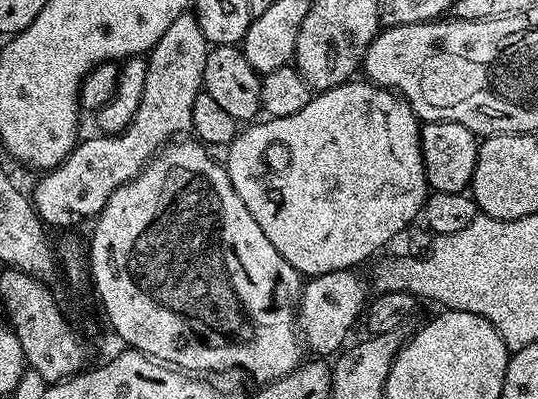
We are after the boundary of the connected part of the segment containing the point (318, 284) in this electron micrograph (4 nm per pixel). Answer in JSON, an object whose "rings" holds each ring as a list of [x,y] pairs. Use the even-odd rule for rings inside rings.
{"rings":[[[350,269],[348,271],[332,271],[331,273],[323,273],[322,275],[312,276],[302,286],[301,301],[299,304],[299,327],[303,332],[304,342],[313,351],[318,351],[318,356],[329,357],[334,353],[340,352],[346,346],[347,340],[345,338],[349,335],[349,330],[356,325],[357,319],[362,318],[363,312],[367,307],[367,295],[365,299],[365,287],[367,291],[367,283],[357,276],[356,270]]]}

